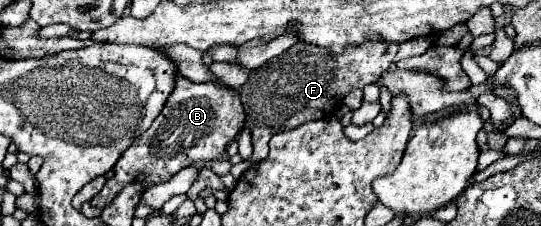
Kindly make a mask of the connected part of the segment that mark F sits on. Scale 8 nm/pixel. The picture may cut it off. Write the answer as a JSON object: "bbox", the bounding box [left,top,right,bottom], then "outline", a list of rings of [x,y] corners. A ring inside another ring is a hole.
{"bbox":[241,43,399,163],"outline":[[[297,43],[277,59],[265,63],[265,67],[255,69],[241,89],[241,103],[245,109],[245,127],[253,137],[253,163],[269,153],[269,139],[285,129],[299,127],[307,121],[333,117],[333,113],[343,105],[343,97],[353,89],[363,89],[367,83],[377,83],[381,73],[389,69],[399,43],[365,43],[361,47],[349,47],[343,55],[333,53],[327,47]]]}

